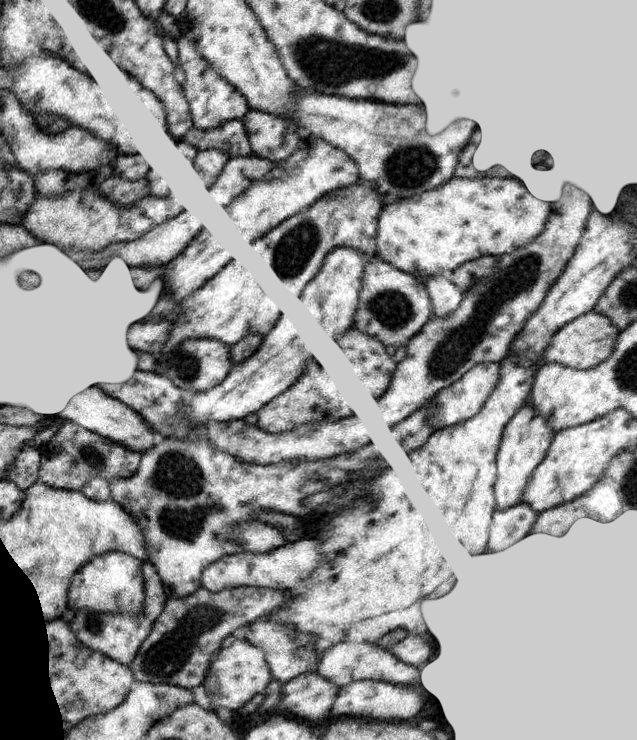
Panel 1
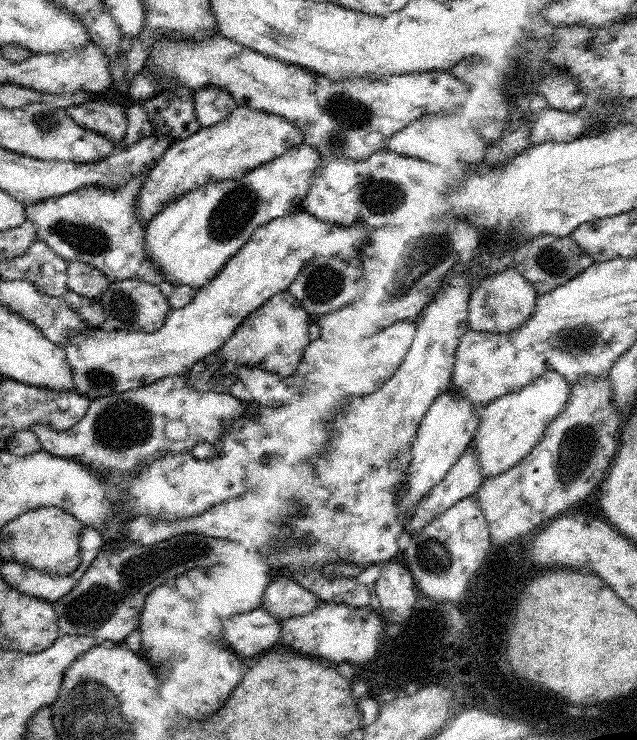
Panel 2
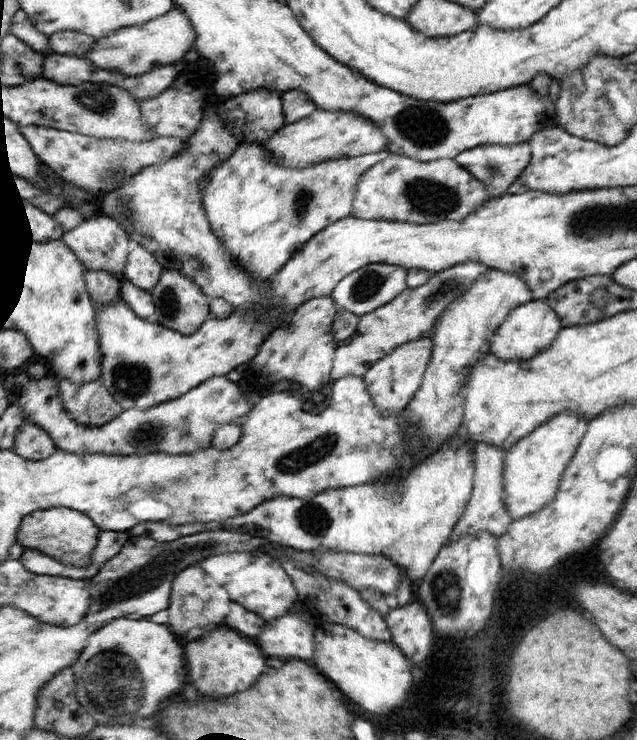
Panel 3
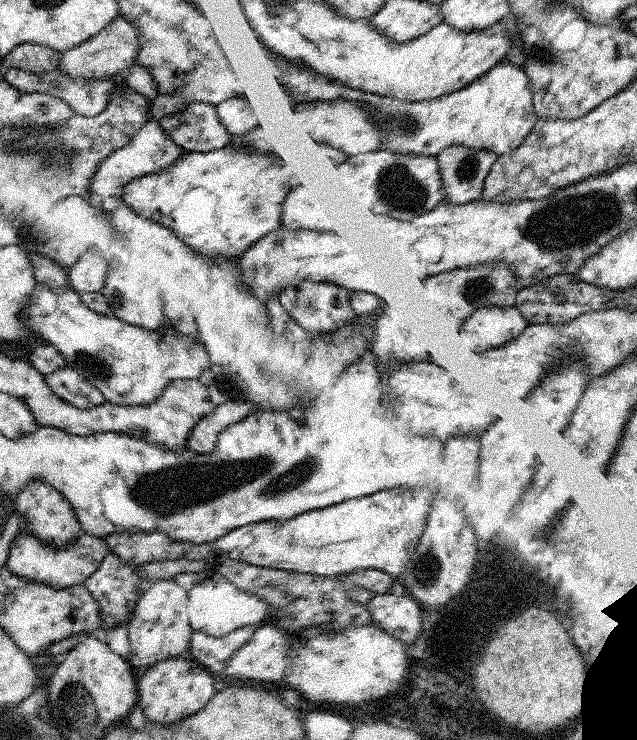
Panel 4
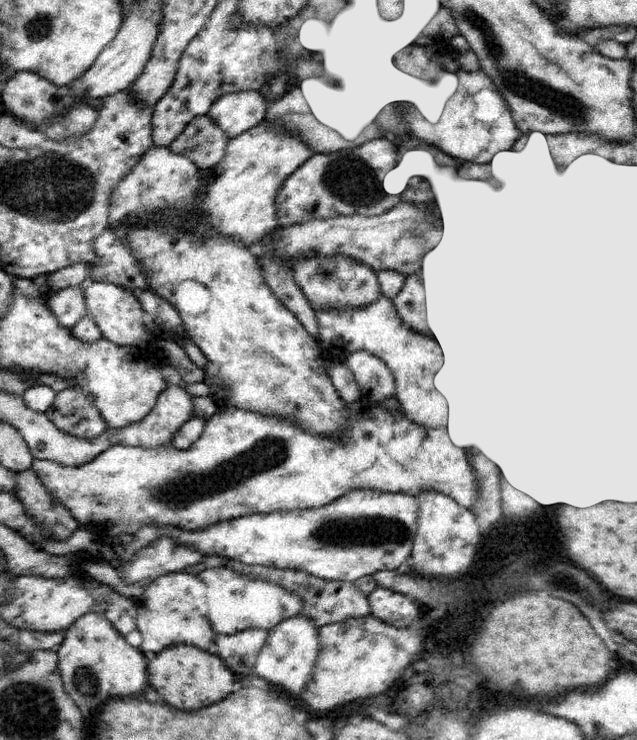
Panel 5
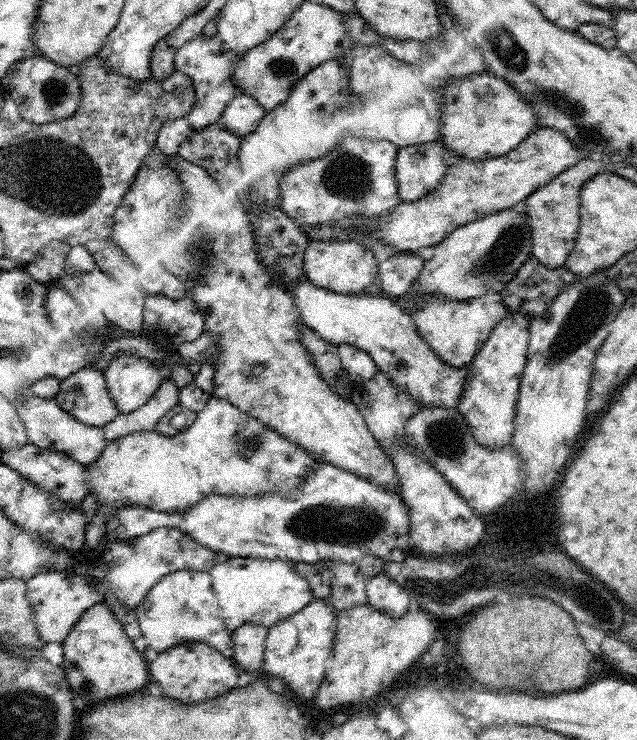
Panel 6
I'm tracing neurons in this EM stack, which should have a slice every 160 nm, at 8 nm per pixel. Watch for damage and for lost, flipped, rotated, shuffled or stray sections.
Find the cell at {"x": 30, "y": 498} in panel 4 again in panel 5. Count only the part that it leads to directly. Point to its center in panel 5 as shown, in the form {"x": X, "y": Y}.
{"x": 41, "y": 506}

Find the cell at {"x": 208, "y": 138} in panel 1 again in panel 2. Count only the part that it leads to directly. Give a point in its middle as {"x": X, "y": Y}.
{"x": 173, "y": 111}

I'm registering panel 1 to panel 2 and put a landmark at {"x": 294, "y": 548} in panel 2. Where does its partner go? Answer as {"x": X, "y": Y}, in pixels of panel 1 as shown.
{"x": 360, "y": 609}

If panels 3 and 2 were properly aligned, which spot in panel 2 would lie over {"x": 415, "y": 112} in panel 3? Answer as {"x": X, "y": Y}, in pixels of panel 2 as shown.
{"x": 337, "y": 96}

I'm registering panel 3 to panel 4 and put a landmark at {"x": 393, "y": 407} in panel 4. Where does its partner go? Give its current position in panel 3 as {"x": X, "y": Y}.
{"x": 433, "y": 388}

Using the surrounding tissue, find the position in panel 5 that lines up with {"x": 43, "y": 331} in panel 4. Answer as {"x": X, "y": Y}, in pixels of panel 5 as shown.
{"x": 37, "y": 363}

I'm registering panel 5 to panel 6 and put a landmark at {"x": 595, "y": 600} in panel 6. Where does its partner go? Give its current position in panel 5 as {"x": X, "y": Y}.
{"x": 593, "y": 598}

